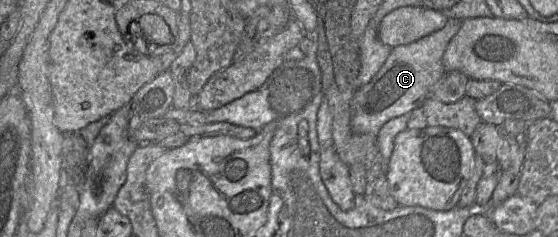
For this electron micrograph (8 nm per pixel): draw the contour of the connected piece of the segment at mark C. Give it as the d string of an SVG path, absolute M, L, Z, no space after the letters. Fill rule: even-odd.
M450 17L442 29L412 43L392 48L380 70L353 96L350 121L353 131L359 134L377 135L389 120L421 106L432 87L446 73L442 58L461 24L462 20Z

